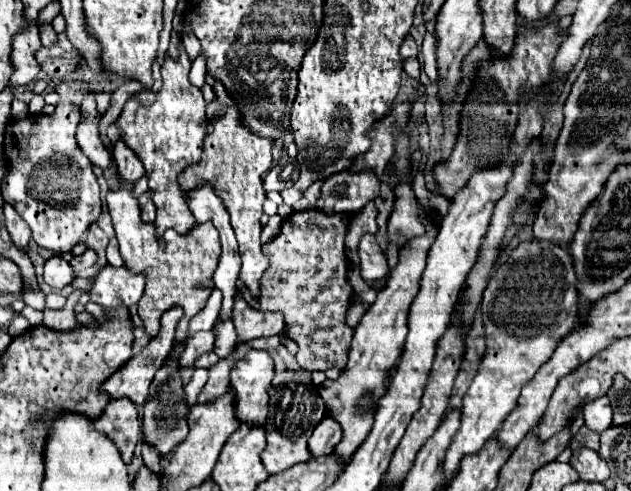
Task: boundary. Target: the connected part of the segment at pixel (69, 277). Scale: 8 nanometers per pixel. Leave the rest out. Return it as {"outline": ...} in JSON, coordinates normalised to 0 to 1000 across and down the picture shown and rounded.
{"outline":[[[81,523],[81,527],[74,527],[68,572],[78,585],[100,589],[103,580],[109,580],[116,572],[116,564],[119,564],[119,556],[116,556],[113,540],[100,523]]]}

